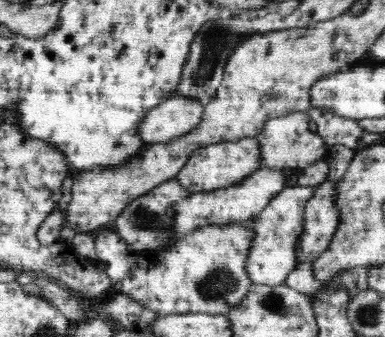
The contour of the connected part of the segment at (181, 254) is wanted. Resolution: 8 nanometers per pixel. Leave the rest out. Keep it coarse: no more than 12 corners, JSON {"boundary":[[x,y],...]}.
{"boundary":[[251,221],[140,254],[119,290],[163,316],[226,315],[254,285]]}

